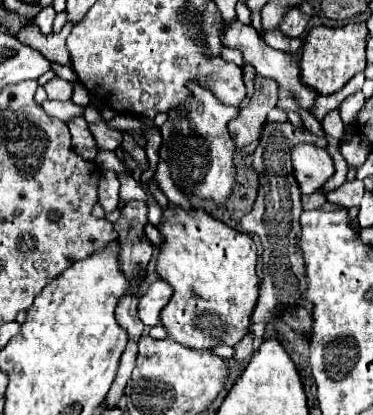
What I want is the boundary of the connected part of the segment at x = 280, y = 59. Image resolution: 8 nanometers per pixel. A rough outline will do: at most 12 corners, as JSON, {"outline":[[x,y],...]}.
{"outline":[[223,21],[223,47],[243,53],[257,75],[279,83],[279,109],[311,111],[299,53],[271,49],[245,23]]}

